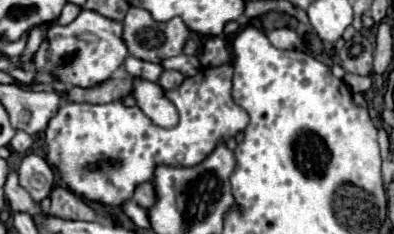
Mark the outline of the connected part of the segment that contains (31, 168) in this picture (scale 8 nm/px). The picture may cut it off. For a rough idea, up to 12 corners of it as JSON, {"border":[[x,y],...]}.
{"border":[[40,155],[18,167],[20,185],[36,205],[54,187],[52,167]]}

